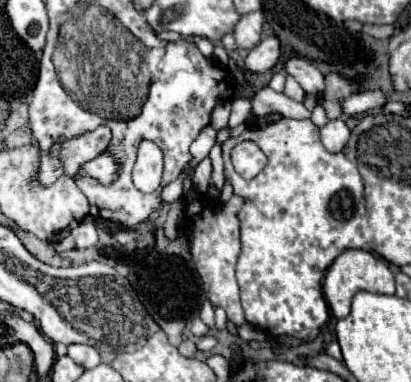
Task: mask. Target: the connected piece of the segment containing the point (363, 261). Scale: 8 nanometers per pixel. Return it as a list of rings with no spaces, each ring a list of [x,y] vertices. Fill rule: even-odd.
[[[347,249],[343,251],[335,261],[333,265],[327,269],[325,273],[325,283],[323,283],[323,293],[325,293],[325,299],[333,311],[333,315],[337,319],[341,317],[347,317],[347,313],[351,311],[351,301],[353,301],[353,295],[357,291],[371,291],[371,293],[385,293],[385,295],[393,295],[395,293],[395,279],[393,279],[393,273],[389,271],[389,265],[385,259],[365,251],[365,249]]]

